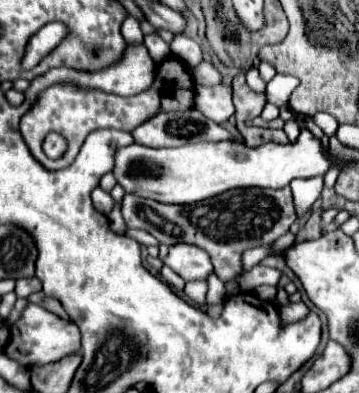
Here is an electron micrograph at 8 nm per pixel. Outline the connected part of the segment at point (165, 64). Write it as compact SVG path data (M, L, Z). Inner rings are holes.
M169 55L159 63L159 73L155 77L155 83L145 89L139 95L133 97L119 97L113 93L105 93L101 89L91 87L75 87L75 85L51 85L45 91L39 93L33 107L21 117L21 135L33 153L33 157L45 167L45 169L63 169L73 163L77 157L85 137L95 129L121 129L121 131L133 131L137 125L147 121L149 117L155 117L161 111L189 111L195 107L195 83L193 77L183 63L181 57ZM51 133L59 133L67 141L67 151L59 159L49 159L43 151L43 139Z

